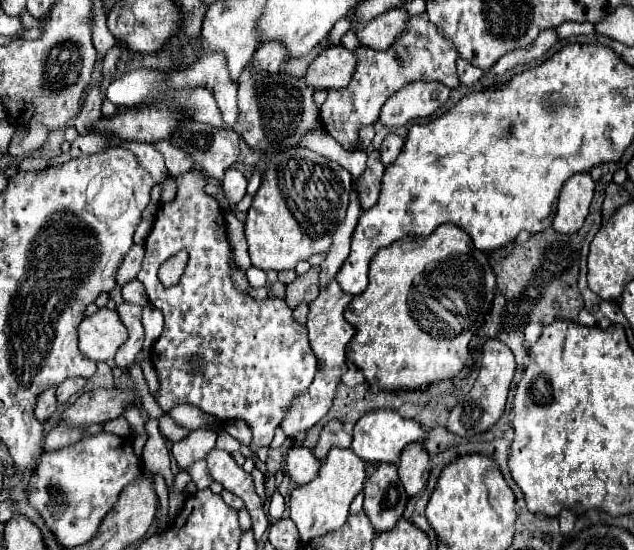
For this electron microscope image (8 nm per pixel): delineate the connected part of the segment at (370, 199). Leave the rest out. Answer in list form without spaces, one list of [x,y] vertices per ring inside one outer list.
[[[379,151],[369,153],[367,169],[365,169],[363,177],[361,177],[361,207],[363,207],[363,209],[369,209],[369,207],[377,201],[383,171],[385,171],[385,165],[381,163]]]

